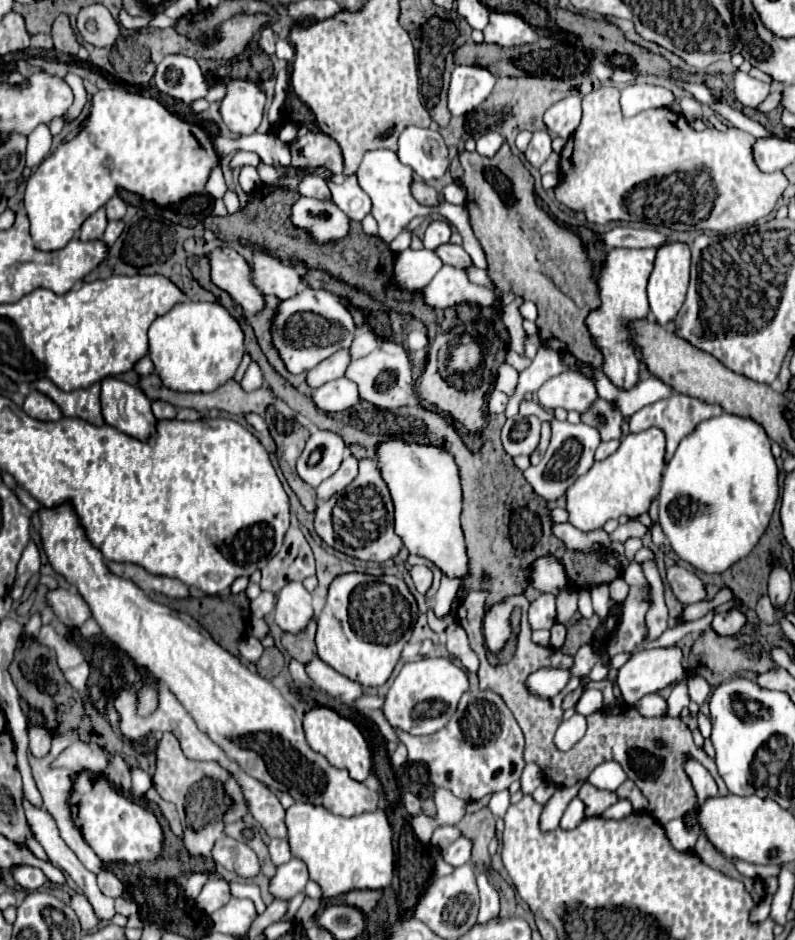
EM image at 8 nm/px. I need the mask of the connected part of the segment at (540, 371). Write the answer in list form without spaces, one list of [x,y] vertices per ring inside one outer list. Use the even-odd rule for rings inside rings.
[[[542,346],[536,354],[536,358],[532,360],[532,364],[520,372],[520,380],[518,380],[518,388],[516,394],[510,398],[510,404],[506,408],[506,416],[512,418],[518,414],[518,404],[524,398],[526,392],[536,392],[546,380],[550,380],[552,376],[558,376],[562,372],[582,372],[588,378],[594,378],[594,366],[590,362],[582,362],[576,360],[576,364],[564,364],[560,360],[560,354],[554,352],[552,348]]]

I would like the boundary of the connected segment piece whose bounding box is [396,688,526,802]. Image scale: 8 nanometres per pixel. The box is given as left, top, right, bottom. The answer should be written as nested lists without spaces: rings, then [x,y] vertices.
[[[468,690],[450,724],[430,736],[410,736],[408,732],[398,732],[398,728],[396,736],[408,748],[410,760],[428,766],[434,786],[446,788],[466,802],[508,790],[514,780],[520,780],[526,766],[522,730],[508,706],[494,692]]]

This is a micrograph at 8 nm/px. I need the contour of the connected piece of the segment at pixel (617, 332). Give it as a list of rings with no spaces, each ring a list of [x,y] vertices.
[[[614,248],[614,250],[608,250],[604,268],[598,276],[602,306],[586,318],[586,326],[588,326],[590,334],[594,336],[598,348],[604,354],[602,370],[608,376],[608,380],[616,388],[622,388],[622,390],[632,390],[640,380],[640,360],[630,344],[628,322],[638,320],[642,316],[648,316],[648,312],[650,312],[646,284],[648,284],[650,272],[654,270],[654,256],[656,256],[654,248],[646,248],[646,250]]]

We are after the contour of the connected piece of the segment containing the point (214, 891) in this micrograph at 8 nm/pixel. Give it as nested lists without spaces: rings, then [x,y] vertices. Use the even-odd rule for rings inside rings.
[[[208,880],[200,892],[200,896],[196,898],[196,904],[200,910],[204,910],[206,914],[216,912],[218,908],[222,908],[222,904],[228,904],[232,900],[230,894],[230,886],[226,880]]]

